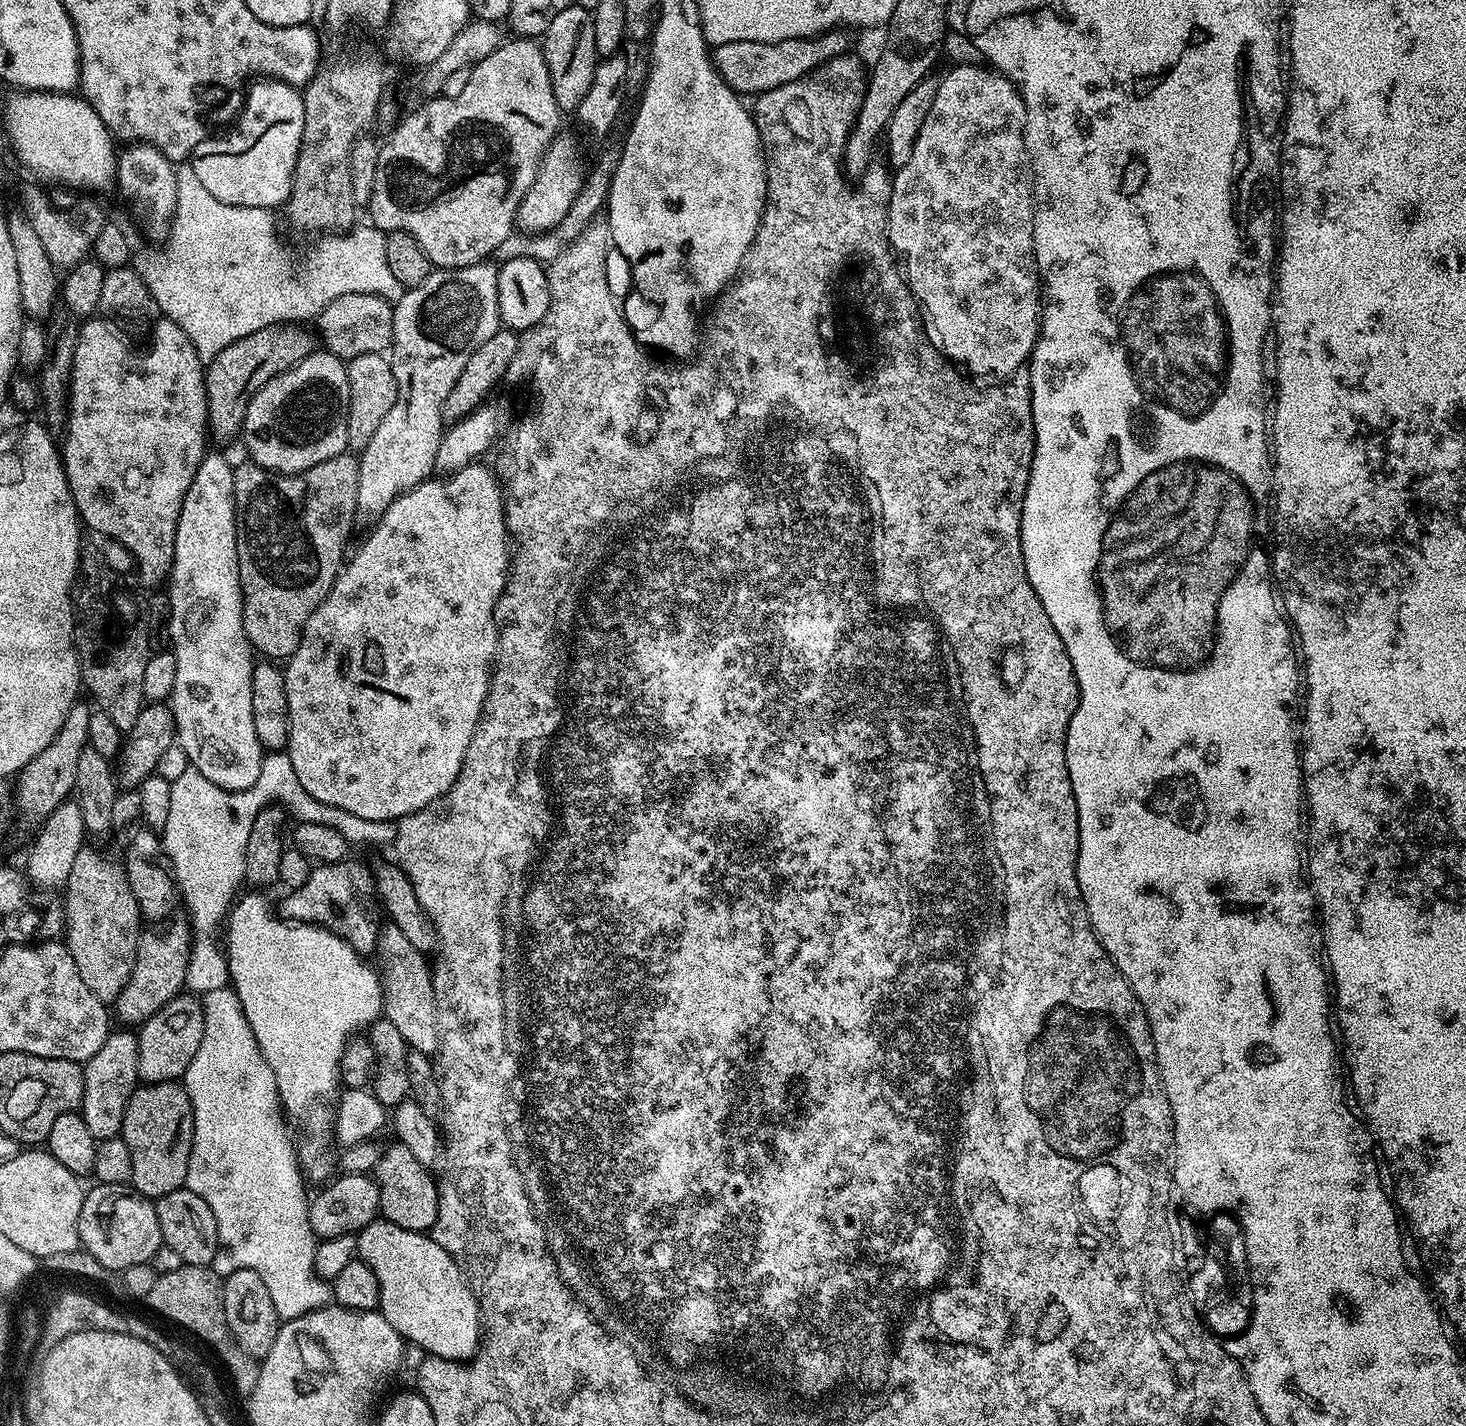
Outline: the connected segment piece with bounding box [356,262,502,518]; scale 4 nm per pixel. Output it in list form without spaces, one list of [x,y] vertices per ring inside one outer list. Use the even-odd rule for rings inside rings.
[[[481,262],[461,268],[434,270],[416,288],[405,291],[393,307],[393,338],[390,359],[394,378],[398,382],[398,398],[390,414],[378,426],[370,446],[359,453],[357,513],[361,517],[378,518],[398,499],[403,492],[410,491],[415,484],[421,484],[433,475],[438,458],[438,446],[446,431],[444,403],[454,390],[454,382],[466,370],[470,354],[496,332],[501,331],[498,314],[498,268],[495,263]]]

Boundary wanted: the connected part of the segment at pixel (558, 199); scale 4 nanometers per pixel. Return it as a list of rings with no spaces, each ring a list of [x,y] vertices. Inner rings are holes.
[[[557,135],[544,151],[544,157],[540,160],[540,169],[534,178],[534,186],[530,186],[526,198],[520,203],[518,224],[525,233],[542,233],[557,227],[562,218],[566,217],[567,211],[575,202],[575,196],[584,184],[586,165],[580,161],[576,140],[572,136],[564,135]]]

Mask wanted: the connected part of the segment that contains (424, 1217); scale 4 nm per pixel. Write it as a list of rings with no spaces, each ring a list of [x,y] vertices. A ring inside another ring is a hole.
[[[399,1142],[385,1147],[374,1169],[374,1179],[380,1185],[380,1211],[383,1219],[394,1222],[394,1226],[402,1226],[402,1230],[427,1233],[438,1218],[438,1198],[440,1189],[437,1181],[432,1180],[433,1173],[406,1150]]]

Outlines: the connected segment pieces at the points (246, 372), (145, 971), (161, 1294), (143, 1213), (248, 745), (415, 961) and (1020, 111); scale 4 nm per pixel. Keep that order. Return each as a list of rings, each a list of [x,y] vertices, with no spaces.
[[[300,322],[271,324],[262,330],[254,330],[254,334],[246,334],[246,338],[238,338],[238,342],[230,342],[226,350],[222,350],[212,360],[207,361],[204,373],[206,398],[208,399],[208,431],[211,439],[232,440],[241,435],[246,406],[266,386],[266,382],[305,360],[317,347],[318,340],[307,332]]]
[[[169,919],[163,926],[157,927],[160,928],[157,932],[141,931],[134,970],[114,1005],[115,1019],[117,1016],[124,1023],[121,1025],[139,1026],[149,1020],[155,1012],[162,1010],[166,1002],[181,995],[185,987],[187,963],[190,962],[192,929],[187,919],[176,919]]]
[[[185,1264],[178,1270],[159,1273],[146,1298],[146,1304],[149,1304],[158,1315],[181,1324],[186,1331],[193,1332],[200,1340],[205,1340],[220,1355],[221,1362],[228,1367],[228,1372],[232,1375],[232,1384],[241,1392],[241,1397],[251,1396],[254,1386],[258,1386],[260,1364],[245,1354],[233,1340],[224,1313],[222,1280],[211,1267],[199,1268],[193,1264]]]
[[[101,1184],[88,1188],[76,1225],[80,1231],[82,1248],[117,1274],[125,1268],[152,1261],[162,1243],[158,1230],[156,1205],[147,1196],[141,1196],[127,1184]]]
[[[209,451],[202,458],[178,514],[174,558],[166,577],[166,603],[170,609],[166,628],[172,631],[170,648],[177,664],[170,707],[172,717],[176,720],[178,746],[186,750],[191,767],[197,768],[214,785],[234,793],[243,792],[258,782],[260,767],[266,755],[254,730],[253,706],[250,702],[254,649],[244,633],[244,595],[240,592],[236,537],[235,477],[234,464],[222,453]]]
[[[391,922],[385,923],[378,932],[378,956],[384,959],[382,983],[384,986],[383,1015],[394,1022],[398,1034],[408,1043],[409,1049],[431,1057],[439,1049],[438,1010],[432,985],[432,968],[427,964],[425,953],[414,950],[410,941]]]
[[[958,64],[949,69],[948,73],[940,76],[934,104],[922,125],[922,130],[918,133],[910,162],[895,169],[892,176],[892,193],[888,203],[888,243],[893,253],[904,256],[904,272],[908,275],[906,288],[922,313],[924,330],[932,339],[933,346],[940,349],[953,365],[961,369],[969,368],[976,376],[1011,378],[1027,365],[1032,351],[1036,349],[1036,340],[1040,337],[1042,311],[1042,285],[1034,254],[1036,197],[1032,187],[1032,163],[1024,141],[1026,106],[1020,97],[1020,89],[999,70],[980,64]]]

